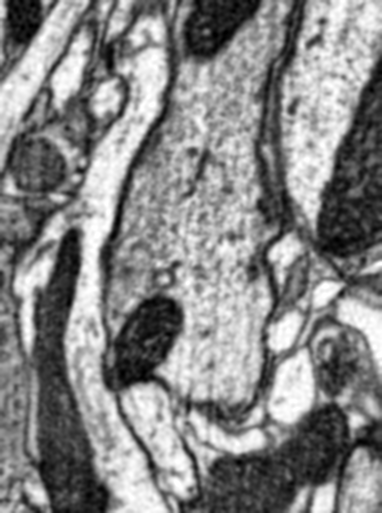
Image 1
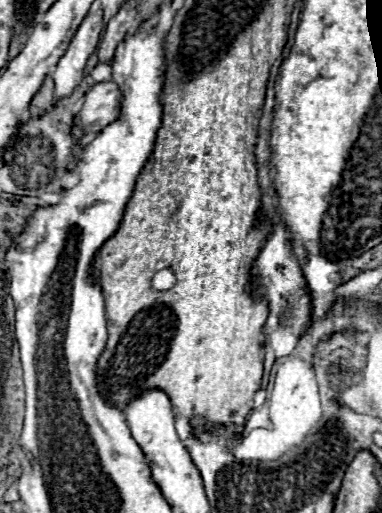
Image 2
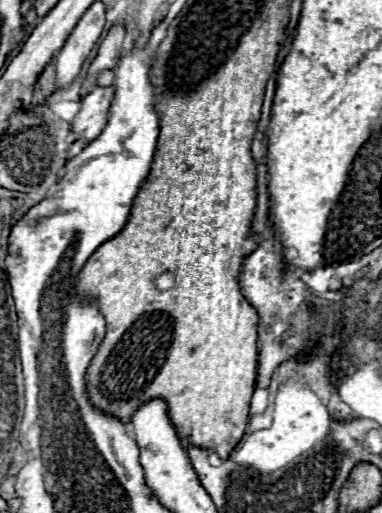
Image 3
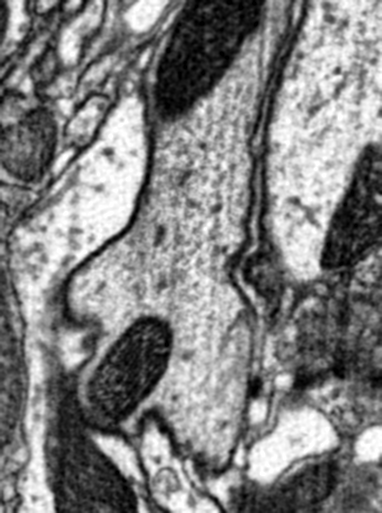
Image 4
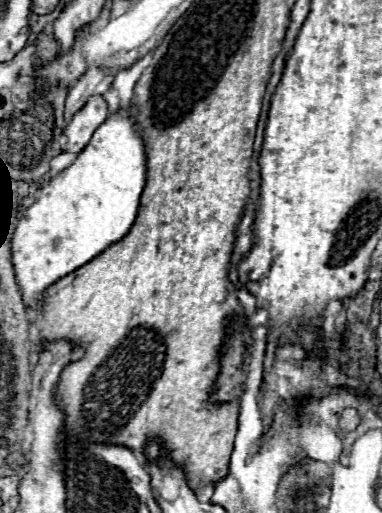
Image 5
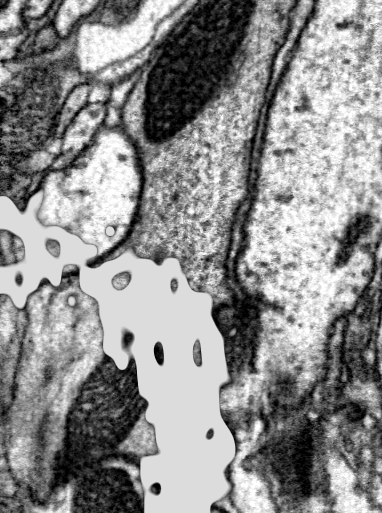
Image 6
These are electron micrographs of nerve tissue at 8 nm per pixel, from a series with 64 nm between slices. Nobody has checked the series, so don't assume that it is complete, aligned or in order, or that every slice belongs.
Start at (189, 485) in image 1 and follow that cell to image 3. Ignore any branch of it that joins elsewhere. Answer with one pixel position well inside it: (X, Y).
(168, 472)

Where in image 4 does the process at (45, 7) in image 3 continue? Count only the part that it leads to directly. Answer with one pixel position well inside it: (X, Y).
(50, 0)

